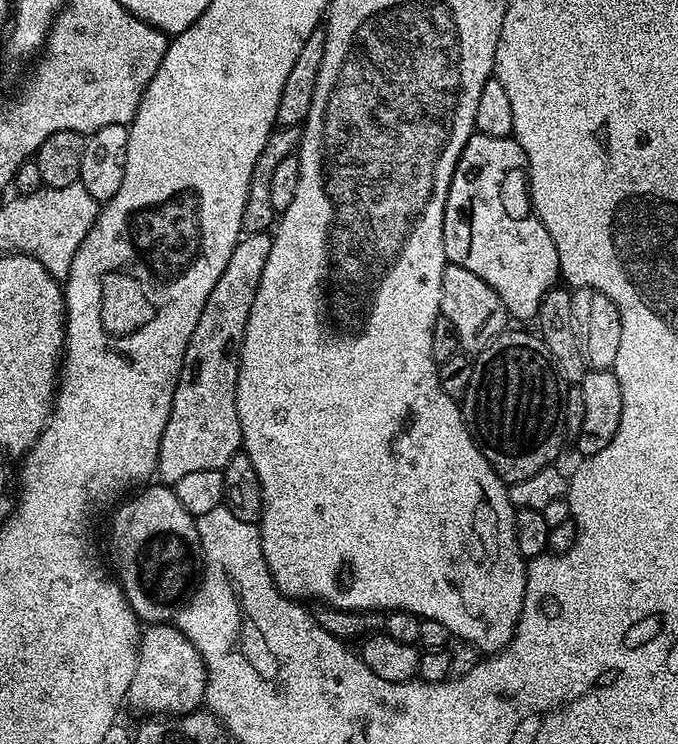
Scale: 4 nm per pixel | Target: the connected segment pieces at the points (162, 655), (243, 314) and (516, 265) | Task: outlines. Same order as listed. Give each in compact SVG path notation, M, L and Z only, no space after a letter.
M175 623L148 624L140 634L140 649L134 678L126 701L127 707L144 714L167 714L179 718L197 711L204 704L208 672L198 650Z
M249 232L241 235L230 254L230 262L226 262L226 270L222 270L222 278L214 282L214 290L210 290L210 298L206 298L206 306L202 306L198 326L194 326L194 334L190 334L190 342L186 346L178 386L174 390L170 406L170 418L166 422L166 430L160 443L156 472L164 479L161 481L165 485L175 486L178 478L197 470L223 470L226 462L230 462L230 458L234 458L234 454L241 451L242 426L236 405L240 347L246 322L250 318L250 306L254 306L254 294L262 278L262 269L266 266L266 258L270 258L271 245L272 236L268 232Z
M476 132L466 142L446 194L442 246L448 264L470 270L498 294L505 313L516 320L532 320L544 295L557 287L558 250L533 214L528 190L528 159L512 136L490 138Z

